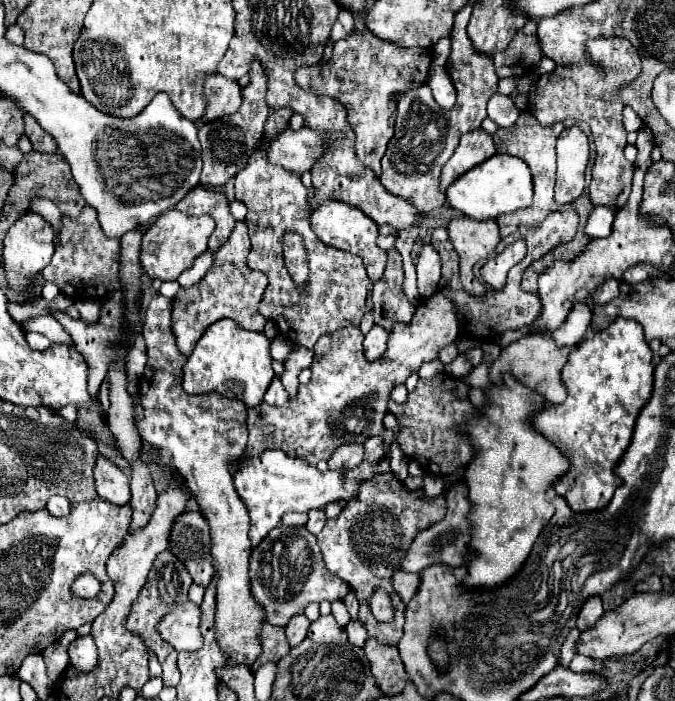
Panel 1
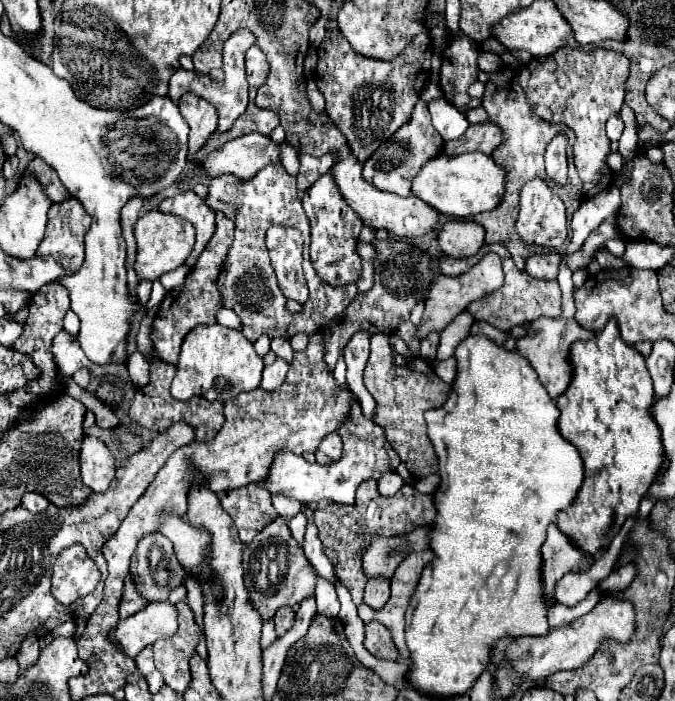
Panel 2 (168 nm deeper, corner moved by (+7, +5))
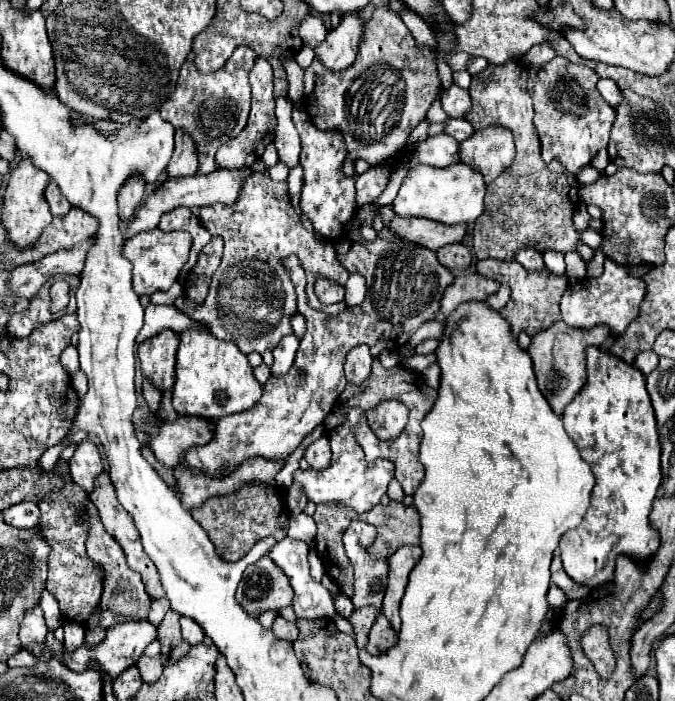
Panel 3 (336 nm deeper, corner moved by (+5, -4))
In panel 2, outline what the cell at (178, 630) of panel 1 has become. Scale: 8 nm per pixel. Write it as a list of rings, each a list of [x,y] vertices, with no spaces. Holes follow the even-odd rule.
[[[149,603],[139,613],[121,619],[117,629],[111,633],[111,639],[123,647],[123,651],[135,657],[147,645],[153,645],[157,639],[173,637],[179,629],[179,615],[173,603]]]

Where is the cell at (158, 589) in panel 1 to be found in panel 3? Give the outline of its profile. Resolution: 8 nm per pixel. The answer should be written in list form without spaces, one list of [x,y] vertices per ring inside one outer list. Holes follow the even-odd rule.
[[[101,472],[97,478],[95,478],[95,488],[93,492],[89,494],[89,500],[95,504],[97,512],[99,512],[99,518],[105,526],[105,530],[119,542],[119,546],[123,548],[125,556],[127,556],[127,564],[141,574],[143,582],[145,582],[145,588],[149,592],[151,598],[163,598],[165,596],[165,590],[161,590],[161,582],[157,578],[157,568],[153,566],[153,562],[149,562],[149,556],[143,552],[143,546],[141,546],[141,536],[137,534],[137,528],[133,526],[133,520],[129,520],[129,516],[125,514],[125,510],[121,508],[121,504],[117,502],[115,494],[113,494],[113,484],[109,482],[109,474],[107,472]]]

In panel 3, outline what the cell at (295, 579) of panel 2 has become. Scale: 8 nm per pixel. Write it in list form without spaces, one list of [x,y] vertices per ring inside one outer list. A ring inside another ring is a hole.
[[[263,556],[243,572],[243,580],[237,588],[237,600],[249,614],[259,616],[265,610],[281,610],[289,606],[293,590],[289,586],[289,578],[285,578],[281,570]]]

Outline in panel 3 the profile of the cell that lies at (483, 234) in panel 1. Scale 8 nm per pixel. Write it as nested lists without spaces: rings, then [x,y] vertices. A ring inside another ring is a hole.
[[[447,244],[443,248],[439,248],[437,252],[437,260],[449,268],[449,270],[465,270],[471,266],[471,250],[465,244]]]

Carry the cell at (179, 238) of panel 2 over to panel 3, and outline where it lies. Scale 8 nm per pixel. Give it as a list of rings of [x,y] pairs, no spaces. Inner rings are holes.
[[[159,228],[149,232],[139,232],[131,240],[125,240],[123,254],[133,264],[133,290],[135,294],[151,296],[159,290],[169,290],[169,286],[177,280],[183,264],[189,258],[191,238],[185,232],[163,232]]]

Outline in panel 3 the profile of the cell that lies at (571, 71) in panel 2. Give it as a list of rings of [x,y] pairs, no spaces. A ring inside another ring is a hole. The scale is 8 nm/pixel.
[[[555,56],[541,68],[529,68],[529,96],[533,98],[533,126],[539,134],[543,160],[557,158],[571,174],[587,166],[593,156],[607,146],[613,126],[613,108],[597,92],[597,74],[585,64],[573,64]]]

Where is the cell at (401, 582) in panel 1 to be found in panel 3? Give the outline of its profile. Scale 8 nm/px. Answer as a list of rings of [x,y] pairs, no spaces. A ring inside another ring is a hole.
[[[367,606],[367,608],[361,608],[361,610],[355,610],[347,620],[351,622],[353,626],[353,632],[355,632],[355,640],[357,640],[357,648],[363,650],[365,644],[367,644],[367,634],[373,626],[373,618],[377,616],[377,608],[373,606]]]

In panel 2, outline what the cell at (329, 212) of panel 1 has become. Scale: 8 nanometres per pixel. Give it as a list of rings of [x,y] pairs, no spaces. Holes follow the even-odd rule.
[[[331,173],[319,177],[303,195],[303,209],[307,219],[311,221],[311,259],[315,261],[315,269],[323,281],[329,285],[345,285],[353,283],[361,277],[361,257],[357,253],[359,233],[363,229],[363,221],[359,215],[343,201],[339,189],[331,181]]]

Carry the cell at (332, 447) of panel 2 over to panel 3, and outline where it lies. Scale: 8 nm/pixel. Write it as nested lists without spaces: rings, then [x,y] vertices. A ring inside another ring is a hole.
[[[321,436],[319,440],[315,440],[313,444],[309,444],[305,448],[305,460],[309,462],[311,468],[321,470],[325,466],[329,466],[331,462],[331,448],[329,448],[329,438]]]

